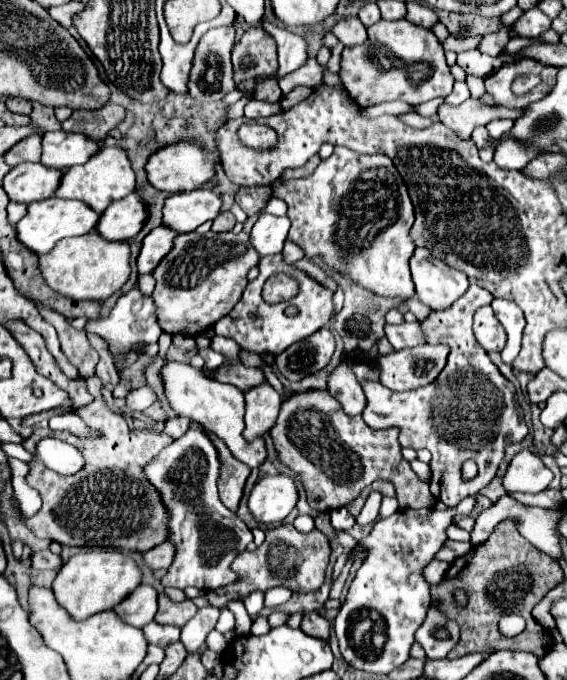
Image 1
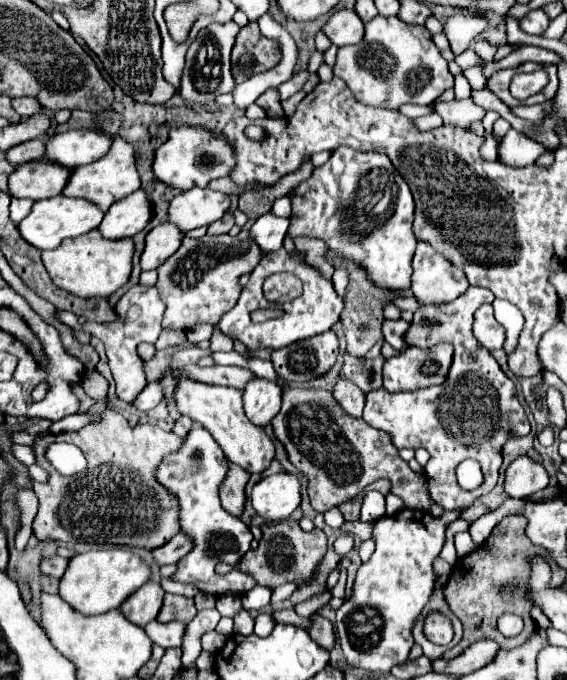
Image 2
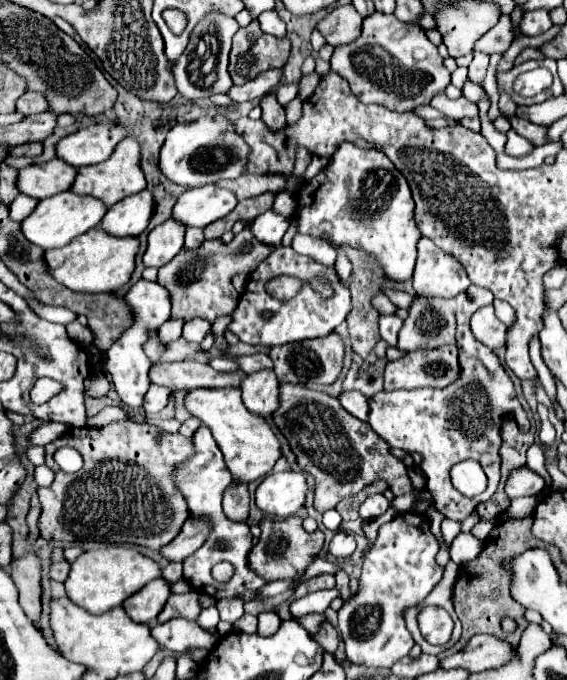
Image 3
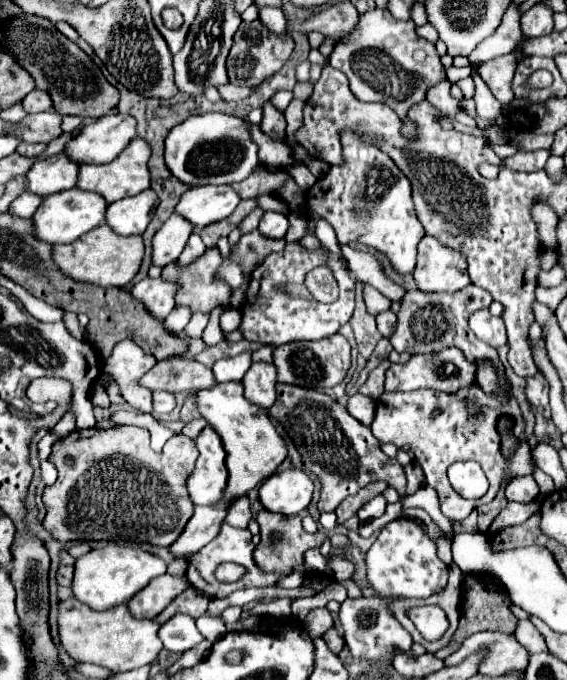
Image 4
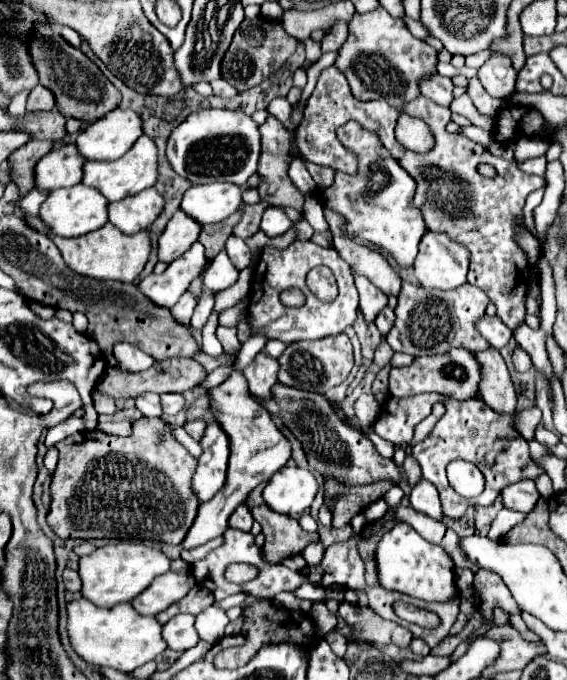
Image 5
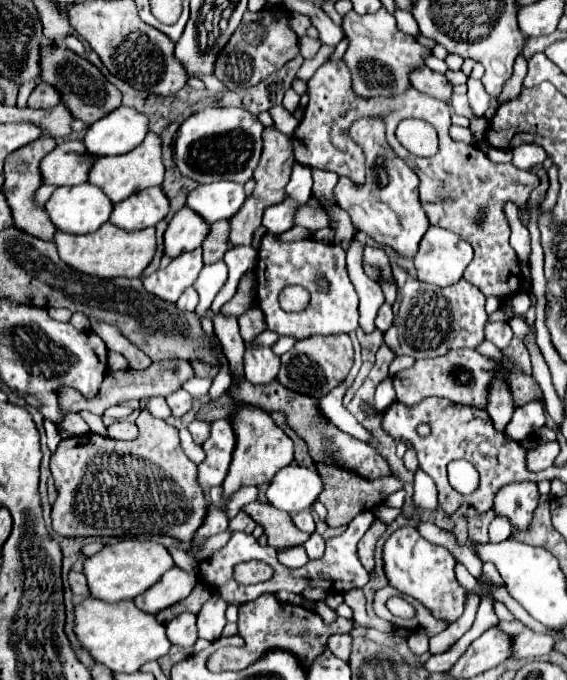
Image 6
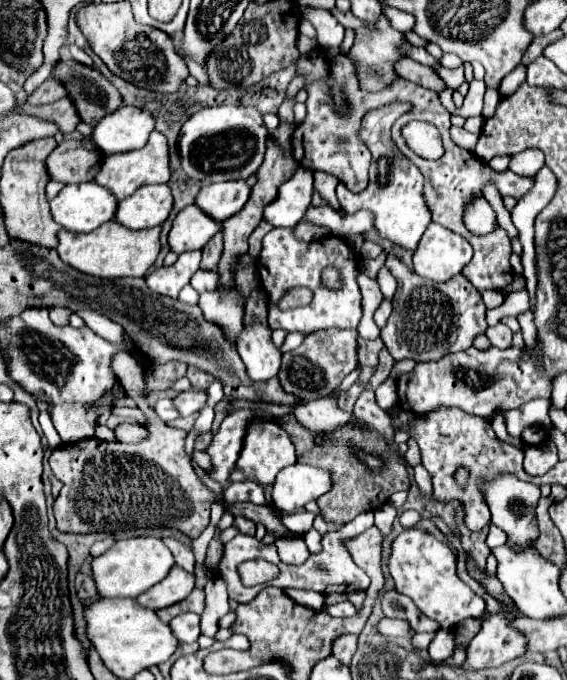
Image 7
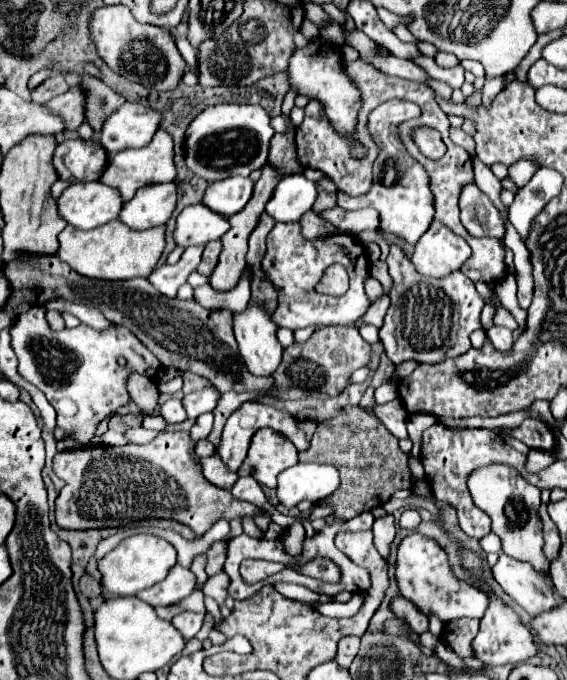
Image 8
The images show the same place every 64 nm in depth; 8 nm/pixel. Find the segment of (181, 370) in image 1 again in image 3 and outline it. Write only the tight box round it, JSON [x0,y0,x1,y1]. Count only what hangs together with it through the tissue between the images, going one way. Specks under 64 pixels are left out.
[184,388,280,484]

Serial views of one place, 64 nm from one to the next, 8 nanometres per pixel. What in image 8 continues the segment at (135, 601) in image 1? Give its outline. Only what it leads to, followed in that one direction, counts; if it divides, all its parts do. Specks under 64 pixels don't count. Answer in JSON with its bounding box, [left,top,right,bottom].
[138,564,196,608]

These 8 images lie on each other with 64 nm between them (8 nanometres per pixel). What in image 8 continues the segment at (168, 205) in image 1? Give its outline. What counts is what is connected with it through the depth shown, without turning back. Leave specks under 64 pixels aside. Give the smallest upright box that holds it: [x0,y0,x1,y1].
[202,176,254,218]

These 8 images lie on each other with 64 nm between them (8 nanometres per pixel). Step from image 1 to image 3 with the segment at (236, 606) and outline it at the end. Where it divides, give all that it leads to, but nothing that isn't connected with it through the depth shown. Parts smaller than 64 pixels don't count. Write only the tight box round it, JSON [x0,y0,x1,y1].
[234,613,257,634]

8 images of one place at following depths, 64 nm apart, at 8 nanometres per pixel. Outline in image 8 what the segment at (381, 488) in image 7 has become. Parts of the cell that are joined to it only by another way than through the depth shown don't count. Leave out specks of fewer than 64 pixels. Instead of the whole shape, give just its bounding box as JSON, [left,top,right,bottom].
[298,406,412,522]

